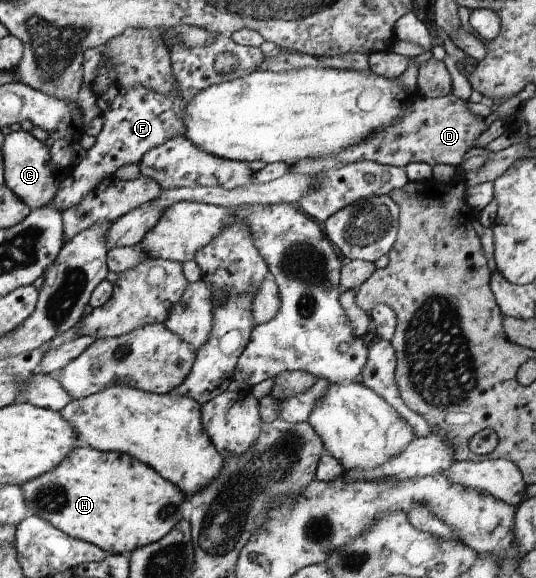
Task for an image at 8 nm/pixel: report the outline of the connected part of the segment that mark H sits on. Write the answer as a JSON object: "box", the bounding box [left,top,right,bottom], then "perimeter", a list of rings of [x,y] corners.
{"box":[22,445,189,555],"perimeter":[[[81,445],[75,450],[72,450],[72,453],[55,470],[25,483],[22,486],[22,490],[24,497],[27,500],[28,509],[32,510],[34,515],[46,519],[52,526],[58,527],[59,530],[62,530],[65,534],[94,544],[106,553],[114,555],[131,554],[134,550],[140,549],[142,546],[153,544],[154,542],[160,541],[163,537],[166,537],[166,534],[171,533],[171,531],[184,520],[182,512],[180,512],[180,506],[182,506],[185,501],[189,500],[188,496],[184,495],[183,491],[180,490],[178,486],[175,486],[174,483],[164,479],[158,471],[154,470],[154,468],[147,466],[146,463],[139,462],[138,459],[134,459],[131,455],[113,451],[97,450]]]}

